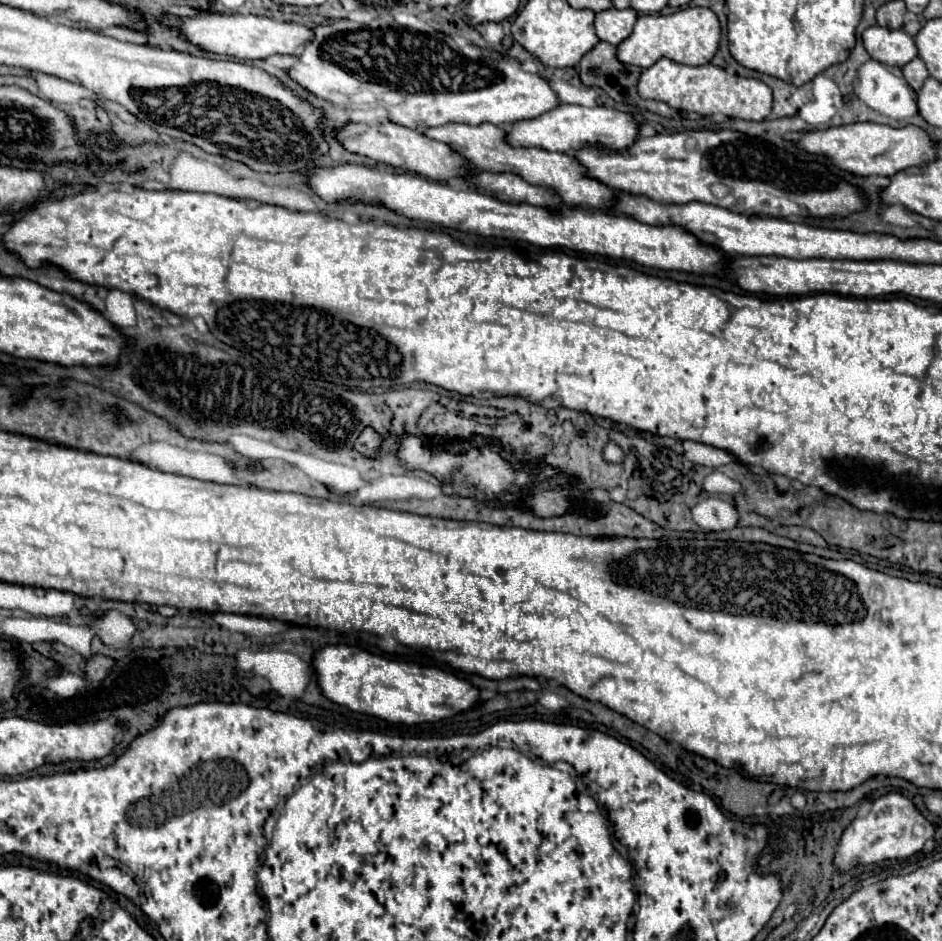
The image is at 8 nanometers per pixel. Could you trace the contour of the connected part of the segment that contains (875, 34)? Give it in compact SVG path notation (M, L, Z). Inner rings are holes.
M881 25L867 27L863 31L863 45L871 59L881 61L883 65L903 67L917 57L915 41L903 29L889 29Z

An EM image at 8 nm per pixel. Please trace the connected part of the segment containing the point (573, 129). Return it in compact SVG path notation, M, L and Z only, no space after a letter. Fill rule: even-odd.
M559 105L537 119L513 123L513 131L507 135L513 147L541 147L547 151L583 149L585 145L601 145L603 149L627 149L639 139L639 123L633 113L623 113L613 107L583 107L583 105Z

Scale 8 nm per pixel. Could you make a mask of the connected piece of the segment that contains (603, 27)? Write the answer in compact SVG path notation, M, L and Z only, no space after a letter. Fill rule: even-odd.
M605 9L595 15L595 31L601 41L607 41L611 45L619 45L623 39L627 39L633 31L633 25L637 21L637 11L633 9Z

